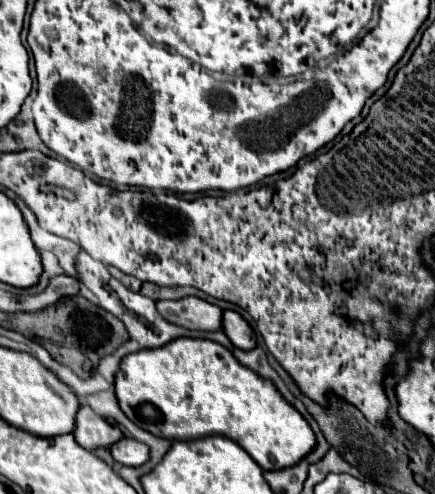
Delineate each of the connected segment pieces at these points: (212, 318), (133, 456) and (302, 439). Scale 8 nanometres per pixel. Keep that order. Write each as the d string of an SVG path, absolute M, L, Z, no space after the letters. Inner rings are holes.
M201 298L159 300L157 312L169 322L189 330L221 330L221 308Z
M123 438L117 444L111 446L113 460L119 462L121 466L141 466L149 460L149 446L143 442L137 442L133 438Z
M181 336L161 348L125 356L115 376L115 394L127 418L137 422L143 430L167 440L195 440L209 434L221 434L237 442L263 470L291 468L317 444L309 422L281 396L271 380L261 378L251 368L239 364L227 348L205 338Z

